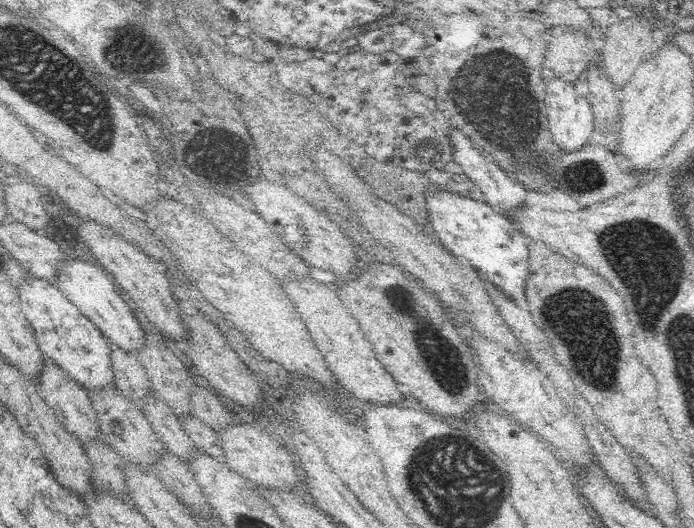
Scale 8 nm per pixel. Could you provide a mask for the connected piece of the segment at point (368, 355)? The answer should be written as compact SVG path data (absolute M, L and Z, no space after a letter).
M312 278L306 280L288 280L284 290L288 298L296 304L312 341L326 362L328 369L339 384L358 396L358 399L372 402L398 403L409 395L402 386L384 369L375 356L376 348L372 347L367 335L362 332L358 321L348 314L342 300L338 298L335 285L320 284Z

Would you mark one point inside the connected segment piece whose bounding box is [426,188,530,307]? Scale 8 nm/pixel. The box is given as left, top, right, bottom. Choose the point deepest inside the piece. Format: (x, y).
(470, 228)

